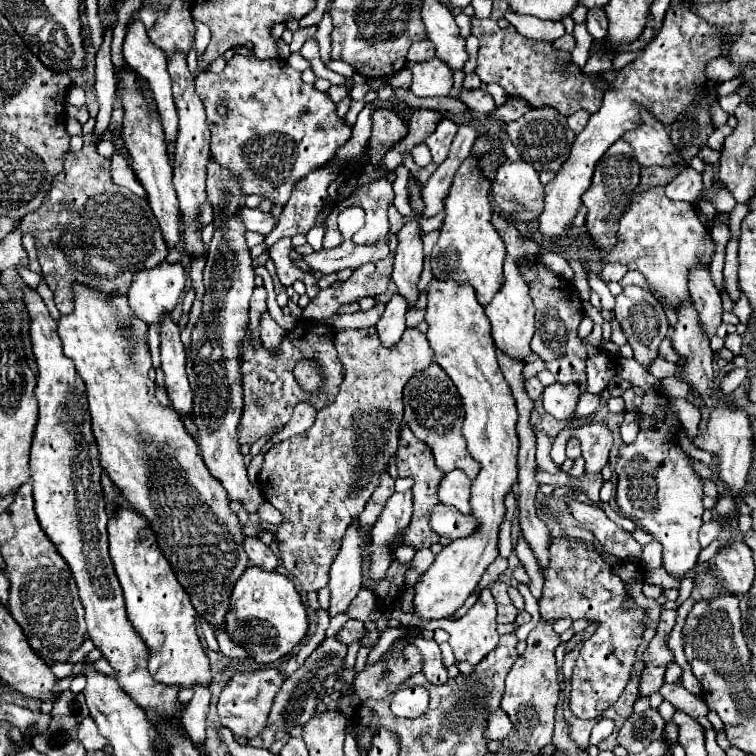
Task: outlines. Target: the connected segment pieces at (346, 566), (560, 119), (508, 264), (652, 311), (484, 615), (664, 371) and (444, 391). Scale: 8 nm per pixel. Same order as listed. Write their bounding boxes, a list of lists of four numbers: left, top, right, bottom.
[[328,519,362,619],[504,107,574,171],[486,257,536,359],[614,287,668,367],[412,589,499,665],[648,357,682,380],[404,363,480,479]]

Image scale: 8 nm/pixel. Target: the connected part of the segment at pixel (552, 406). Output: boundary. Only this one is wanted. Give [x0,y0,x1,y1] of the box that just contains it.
[542,383,580,421]

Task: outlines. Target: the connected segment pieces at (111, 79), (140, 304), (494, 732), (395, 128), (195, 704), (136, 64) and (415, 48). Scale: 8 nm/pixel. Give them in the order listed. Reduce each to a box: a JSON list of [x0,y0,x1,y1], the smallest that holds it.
[[96,28,116,129],[128,261,184,323],[486,709,512,739],[360,107,408,183],[182,685,210,747],[122,19,178,141],[408,39,434,61]]

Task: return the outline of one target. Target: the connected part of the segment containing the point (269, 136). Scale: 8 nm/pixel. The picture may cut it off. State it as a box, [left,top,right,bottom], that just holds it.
[196,55,352,207]

